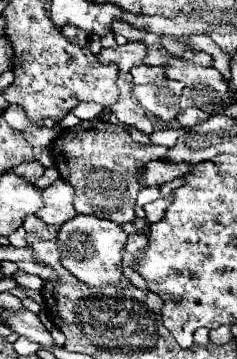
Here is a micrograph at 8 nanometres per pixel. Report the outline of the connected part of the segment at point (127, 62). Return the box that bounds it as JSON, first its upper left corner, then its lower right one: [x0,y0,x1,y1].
[98,42,146,72]

